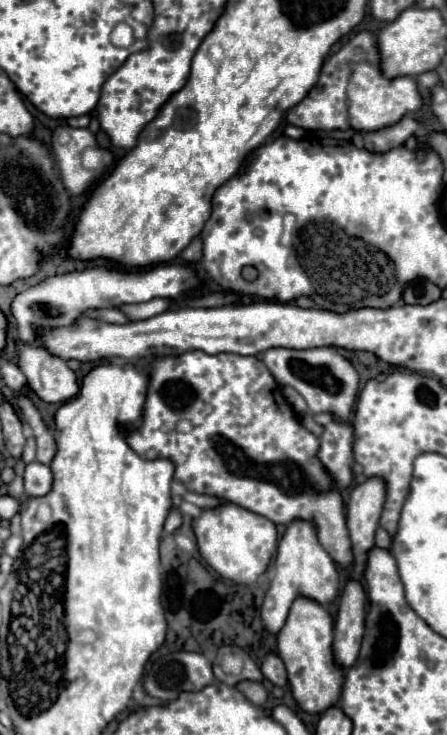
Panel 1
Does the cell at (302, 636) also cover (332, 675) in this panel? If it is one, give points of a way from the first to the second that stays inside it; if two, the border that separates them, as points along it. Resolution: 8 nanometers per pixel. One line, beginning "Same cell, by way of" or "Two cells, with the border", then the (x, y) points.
Same cell, by way of (316, 658)

